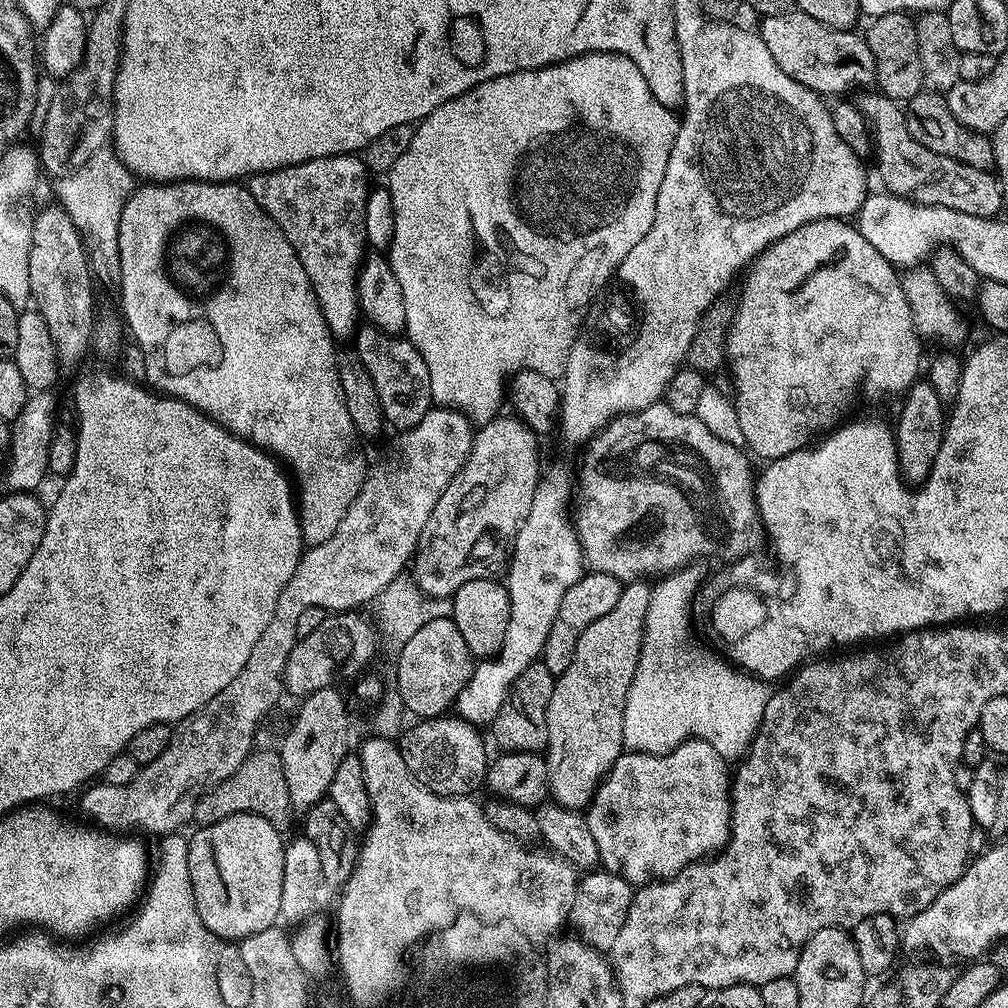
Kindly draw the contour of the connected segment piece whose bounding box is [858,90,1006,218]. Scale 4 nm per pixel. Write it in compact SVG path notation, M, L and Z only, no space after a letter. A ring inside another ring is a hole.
M876 90L865 91L861 96L864 97L858 100L858 107L868 119L874 141L874 157L887 191L916 204L962 210L962 214L974 214L978 218L1001 215L1000 207L1006 196L1000 191L999 179L989 169L963 164L946 154L934 154L934 150L922 146L922 142L913 138L909 117L897 101Z

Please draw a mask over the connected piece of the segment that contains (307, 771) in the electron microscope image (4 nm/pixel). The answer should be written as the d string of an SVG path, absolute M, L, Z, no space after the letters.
M339 687L323 688L303 697L284 741L278 745L282 770L286 770L286 787L290 789L293 813L308 812L318 801L327 797L334 770L338 770L338 762L349 755L348 708L340 691Z

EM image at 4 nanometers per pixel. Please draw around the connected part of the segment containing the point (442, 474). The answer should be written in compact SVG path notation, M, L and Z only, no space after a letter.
M433 406L429 408L428 413L416 423L413 428L405 428L392 440L392 445L384 452L384 457L377 464L371 465L370 471L364 478L364 484L358 490L358 494L354 498L354 502L350 502L350 506L346 510L346 514L342 518L342 522L338 522L338 530L334 530L334 534L330 534L330 538L326 538L326 542L311 545L300 557L298 570L294 572L294 578L290 578L290 582L286 584L286 590L282 590L282 594L278 594L278 606L274 606L274 615L270 618L270 623L266 625L266 631L258 638L254 650L250 650L250 658L246 662L246 666L242 666L242 671L234 677L234 682L230 682L230 686L226 686L226 690L222 690L222 694L214 694L214 698L210 698L210 702L206 702L206 706L202 706L202 710L198 710L194 714L190 714L185 720L180 721L172 730L170 738L170 746L166 746L166 750L162 750L162 758L154 758L154 762L143 765L136 776L128 783L122 786L114 786L113 784L105 784L103 782L93 783L91 786L83 789L84 797L80 800L80 808L89 816L93 825L99 826L101 829L107 830L112 834L140 834L136 832L153 832L157 838L163 838L169 834L176 834L181 831L180 828L187 820L191 821L196 815L196 807L206 793L212 788L217 788L219 784L226 778L230 778L230 774L234 774L234 770L238 770L238 766L242 766L242 762L254 750L252 744L256 740L256 731L260 728L260 723L268 716L268 711L275 706L280 700L280 695L285 695L284 687L284 671L286 670L286 662L290 658L290 650L294 650L297 640L300 639L298 634L298 614L302 614L302 610L310 610L311 608L323 608L325 613L335 614L338 612L351 612L353 610L363 609L363 604L371 605L378 594L382 590L386 590L386 586L390 586L390 582L394 582L409 567L410 561L416 555L416 547L418 546L418 538L422 534L422 526L426 526L426 518L430 518L430 514L434 510L434 506L438 502L438 498L442 494L442 490L446 490L446 486L454 478L454 474L458 474L458 470L462 470L462 466L466 462L466 458L472 449L472 437L474 435L474 424L469 417L465 416L459 408L445 408L443 406Z

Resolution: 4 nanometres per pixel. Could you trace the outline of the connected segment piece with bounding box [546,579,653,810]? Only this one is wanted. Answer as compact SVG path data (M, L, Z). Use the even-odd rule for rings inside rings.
M643 579L624 584L622 596L618 602L598 622L586 626L578 646L574 646L574 658L561 676L556 677L556 685L550 694L550 706L546 710L546 730L548 731L548 790L551 799L563 808L584 810L588 801L596 793L602 777L612 769L612 764L625 751L622 738L622 718L630 682L638 666L638 658L644 641L646 610L650 610L651 583Z

